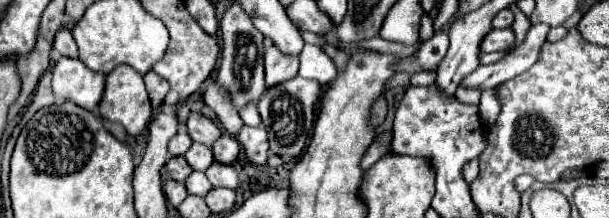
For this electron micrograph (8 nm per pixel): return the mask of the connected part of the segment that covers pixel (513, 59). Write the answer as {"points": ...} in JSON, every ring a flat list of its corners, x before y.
{"points":[[543,23,531,25,527,39,521,47,513,49,505,59,501,59,493,65,479,65,479,69,475,69,475,73,471,73,471,77,465,77,461,81,461,87,487,91,487,89,493,89,505,81,521,75,537,61,537,55,539,55,541,45,545,43,547,31,549,31,549,25,543,25]]}

